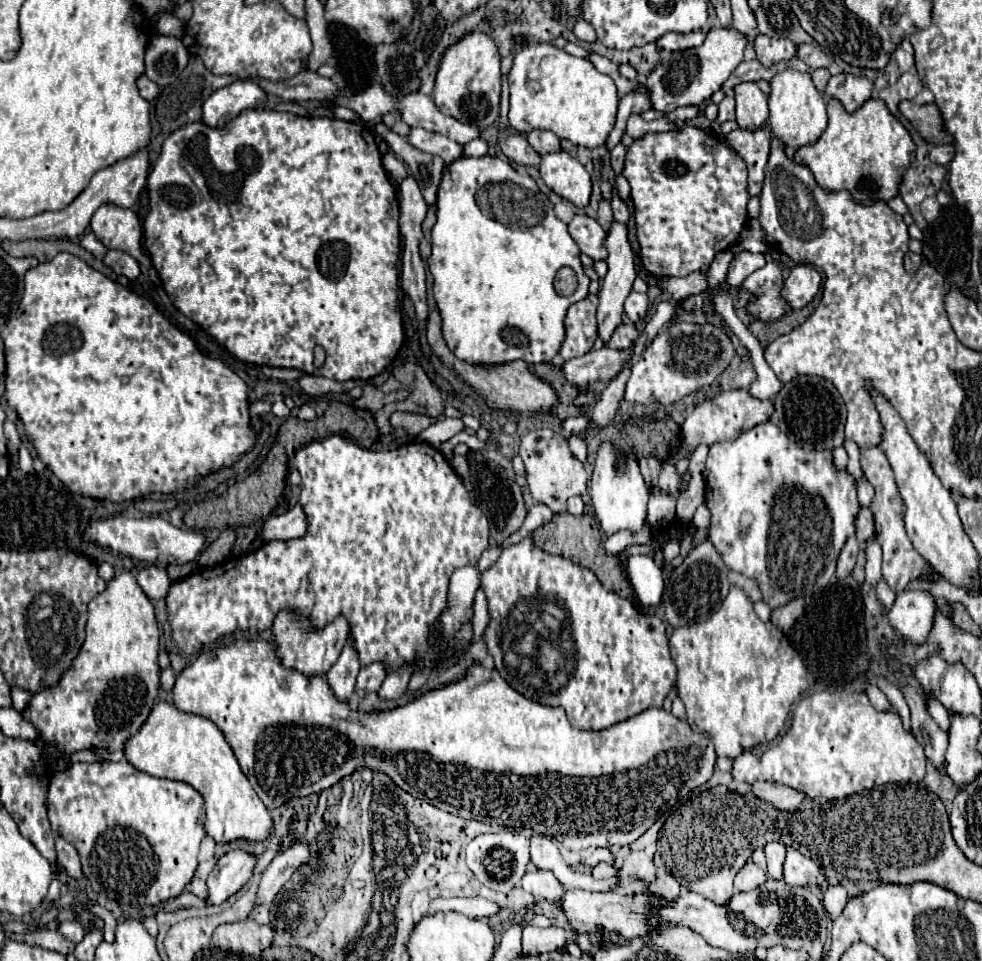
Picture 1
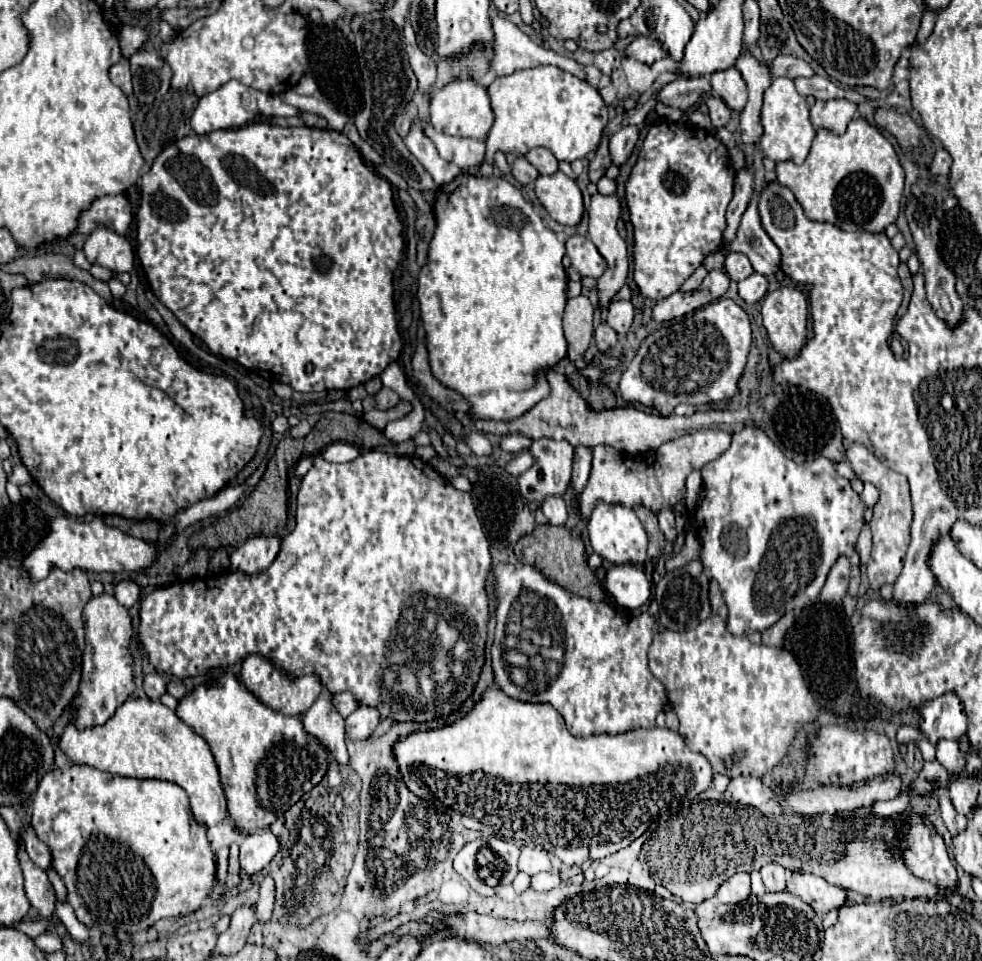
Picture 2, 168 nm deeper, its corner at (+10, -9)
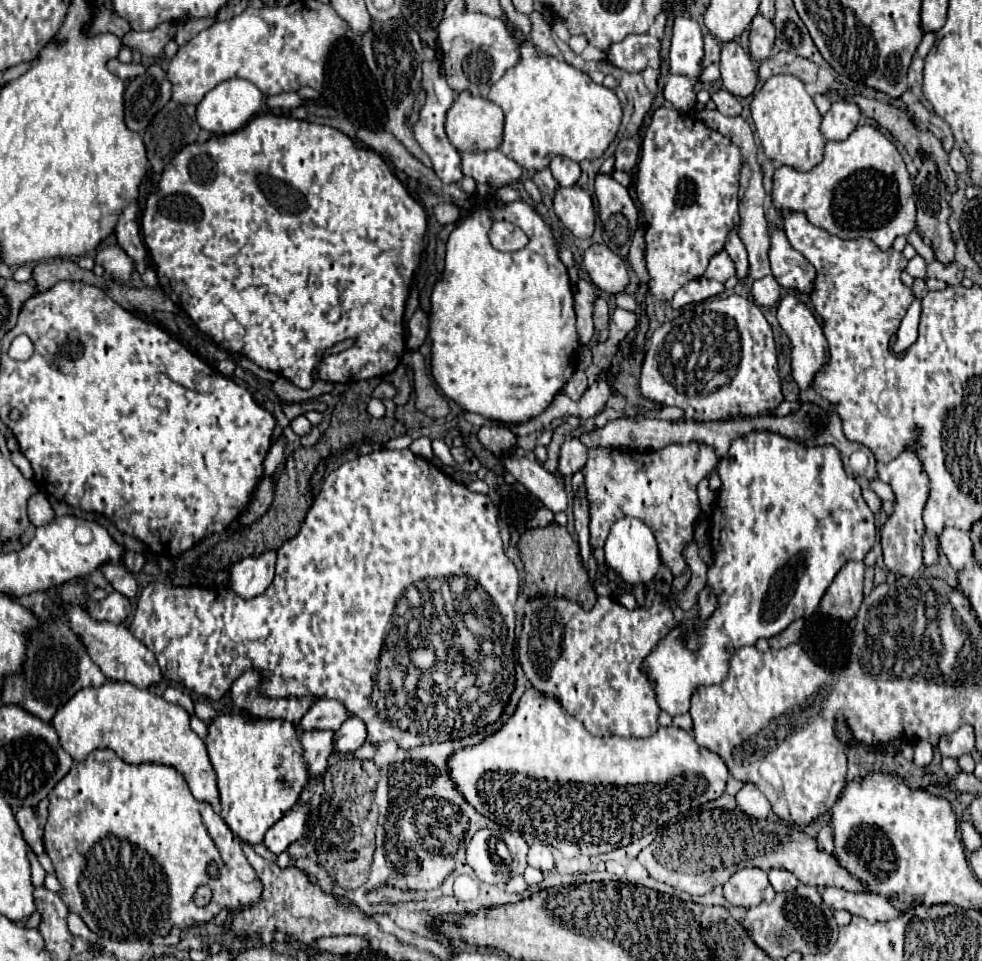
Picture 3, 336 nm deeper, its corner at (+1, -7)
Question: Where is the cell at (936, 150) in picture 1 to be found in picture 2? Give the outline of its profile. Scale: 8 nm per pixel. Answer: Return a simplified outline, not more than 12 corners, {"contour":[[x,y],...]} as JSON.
{"contour":[[939,149],[931,163],[933,175],[949,175],[951,155]]}

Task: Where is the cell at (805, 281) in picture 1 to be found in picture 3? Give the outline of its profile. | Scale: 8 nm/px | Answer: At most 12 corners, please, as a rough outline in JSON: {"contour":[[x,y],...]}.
{"contour":[[798,297],[778,303],[792,377],[810,387],[826,363],[828,343]]}

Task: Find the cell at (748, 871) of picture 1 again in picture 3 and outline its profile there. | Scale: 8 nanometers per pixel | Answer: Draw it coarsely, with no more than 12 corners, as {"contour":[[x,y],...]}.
{"contour":[[762,869],[736,871],[724,897],[738,907],[762,901],[768,875]]}

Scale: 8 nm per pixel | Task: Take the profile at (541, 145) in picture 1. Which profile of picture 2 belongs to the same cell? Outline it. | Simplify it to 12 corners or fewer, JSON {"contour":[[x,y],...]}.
{"contour":[[537,147],[525,159],[541,173],[553,175],[557,159],[549,149]]}

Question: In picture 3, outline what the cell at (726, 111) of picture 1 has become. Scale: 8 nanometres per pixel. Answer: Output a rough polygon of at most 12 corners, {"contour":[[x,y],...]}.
{"contour":[[726,89],[716,91],[712,101],[718,111],[734,117],[742,113],[740,101]]}

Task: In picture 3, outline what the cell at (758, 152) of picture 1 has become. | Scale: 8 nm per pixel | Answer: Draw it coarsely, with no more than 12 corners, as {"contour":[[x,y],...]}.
{"contour":[[738,225],[728,233],[724,249],[736,265],[736,277],[748,275],[746,247]]}

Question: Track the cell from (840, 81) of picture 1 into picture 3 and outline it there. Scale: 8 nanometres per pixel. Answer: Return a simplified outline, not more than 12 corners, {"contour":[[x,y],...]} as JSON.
{"contour":[[846,99],[822,117],[824,139],[842,141],[858,125],[860,109]]}

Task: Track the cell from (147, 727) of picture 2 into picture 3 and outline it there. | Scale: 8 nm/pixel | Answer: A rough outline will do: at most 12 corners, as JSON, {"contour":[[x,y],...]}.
{"contour":[[132,683],[88,687],[54,715],[74,761],[112,749],[170,765],[220,803],[188,711]]}

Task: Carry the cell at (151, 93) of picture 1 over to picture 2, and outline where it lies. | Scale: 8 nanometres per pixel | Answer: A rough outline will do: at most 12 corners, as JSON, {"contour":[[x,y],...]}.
{"contour":[[119,59],[111,69],[111,81],[131,95],[129,59]]}

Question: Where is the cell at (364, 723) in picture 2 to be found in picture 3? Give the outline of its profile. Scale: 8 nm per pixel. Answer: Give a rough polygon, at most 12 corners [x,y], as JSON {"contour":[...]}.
{"contour":[[350,717],[334,735],[336,753],[354,753],[366,743],[362,719]]}

